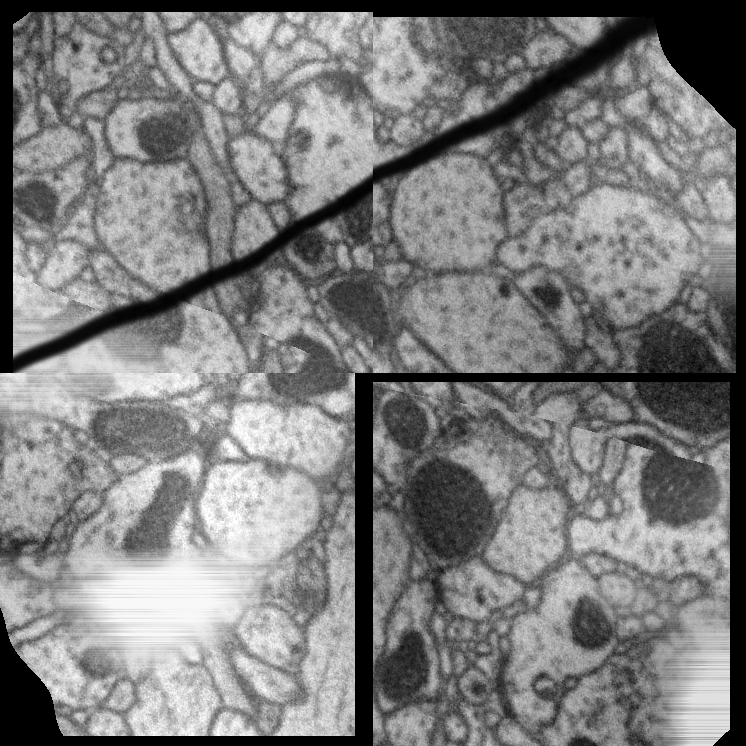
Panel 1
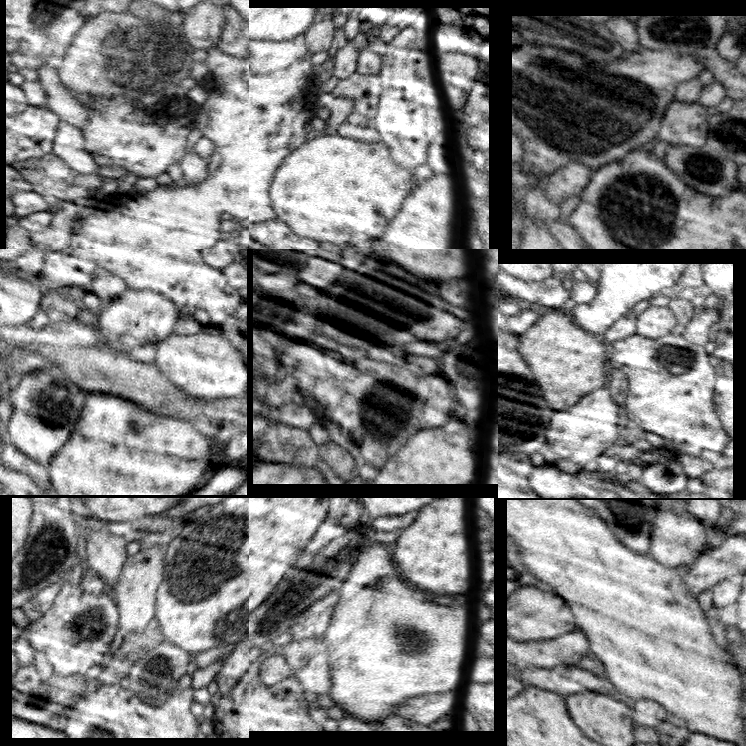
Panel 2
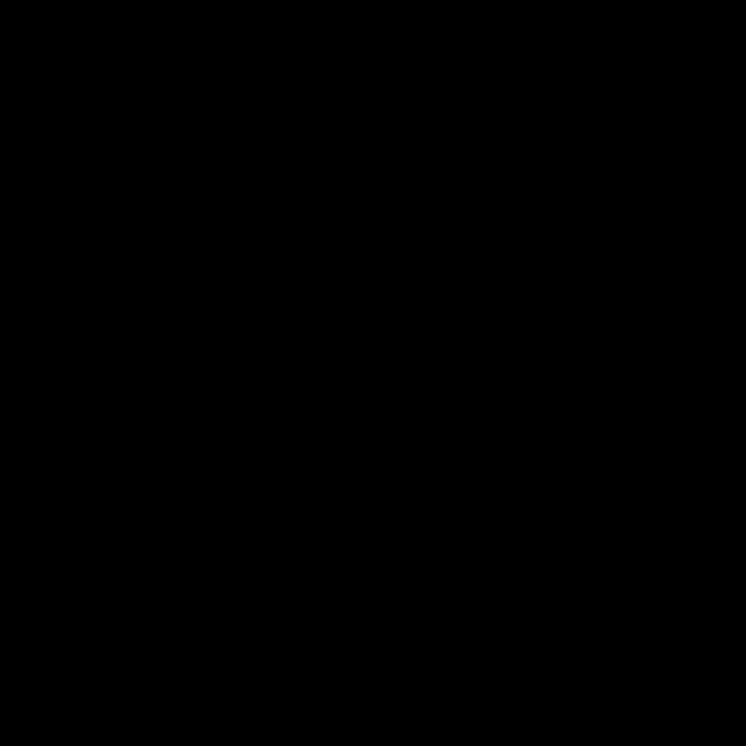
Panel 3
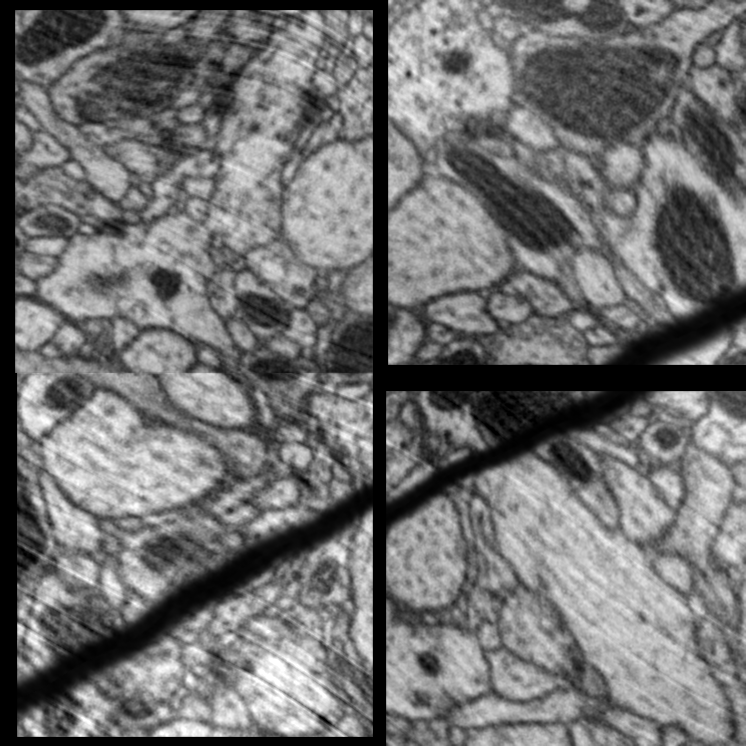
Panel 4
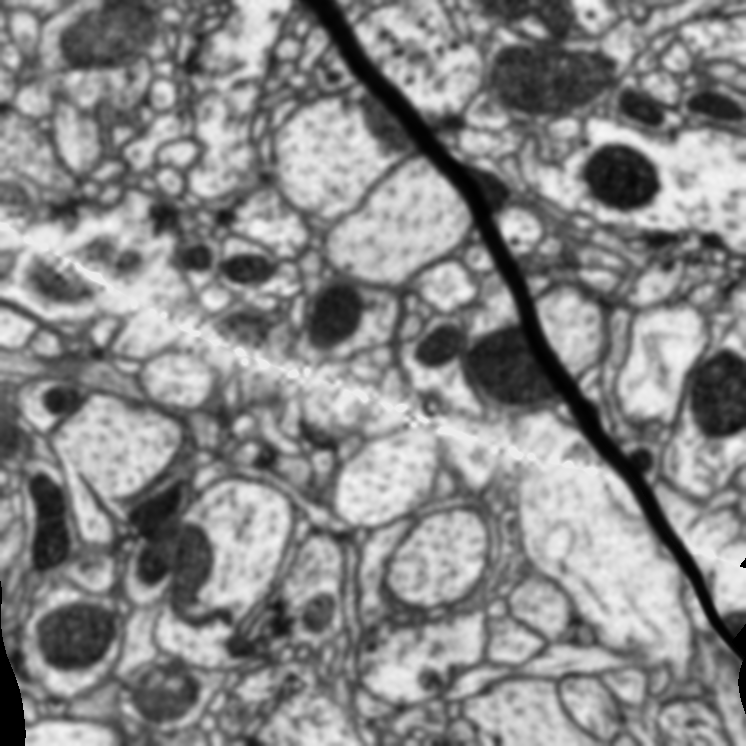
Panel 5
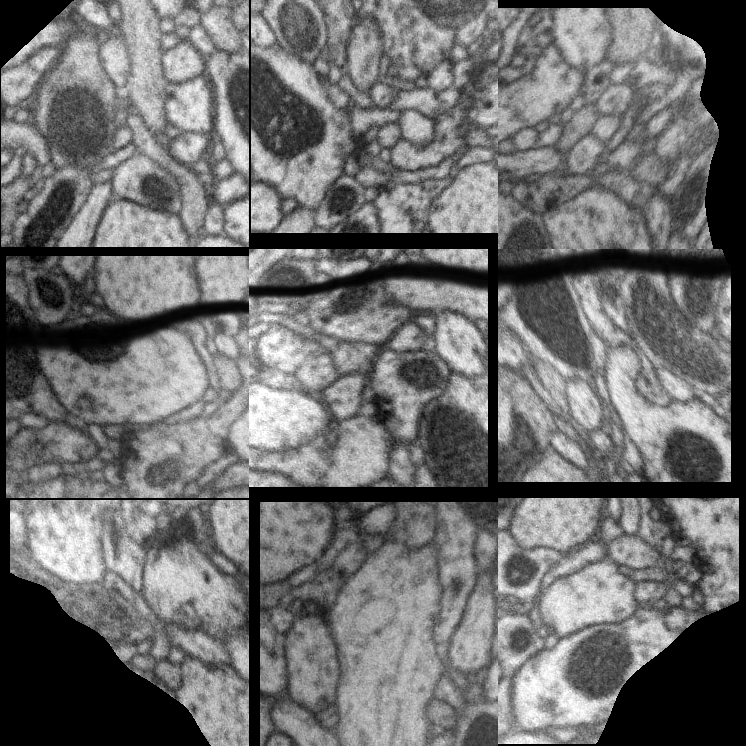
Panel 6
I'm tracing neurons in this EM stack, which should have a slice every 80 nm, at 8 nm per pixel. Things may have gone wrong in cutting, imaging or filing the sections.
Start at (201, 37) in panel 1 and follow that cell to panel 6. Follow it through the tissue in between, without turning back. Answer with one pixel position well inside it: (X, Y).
(189, 107)

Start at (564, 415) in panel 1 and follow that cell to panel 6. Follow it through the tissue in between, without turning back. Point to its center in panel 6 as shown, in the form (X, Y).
(584, 404)

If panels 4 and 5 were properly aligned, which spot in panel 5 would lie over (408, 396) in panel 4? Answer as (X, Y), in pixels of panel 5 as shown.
(390, 350)

